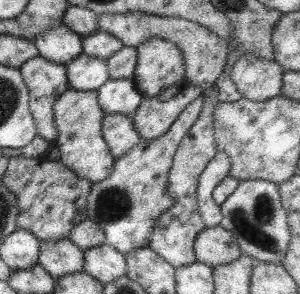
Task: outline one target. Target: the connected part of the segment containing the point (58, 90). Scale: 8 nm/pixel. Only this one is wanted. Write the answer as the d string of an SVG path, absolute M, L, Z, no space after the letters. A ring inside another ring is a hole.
M38 55L23 62L19 73L29 92L28 106L36 134L52 142L56 138L52 107L54 101L69 88L65 65L48 62Z

